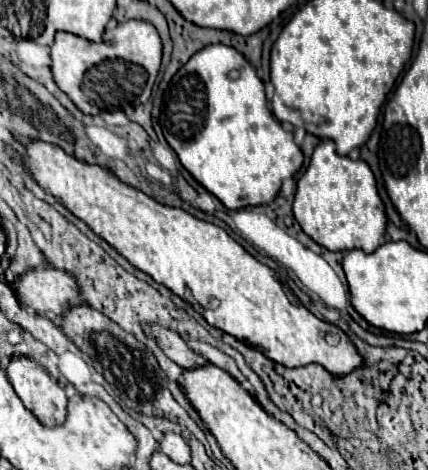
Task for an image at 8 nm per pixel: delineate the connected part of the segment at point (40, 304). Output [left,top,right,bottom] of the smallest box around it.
[16,267,80,313]

